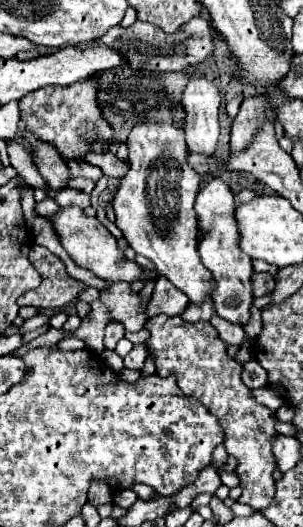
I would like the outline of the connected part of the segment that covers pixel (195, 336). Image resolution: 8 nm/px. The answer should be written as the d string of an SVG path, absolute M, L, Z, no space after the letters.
M156 315L146 321L146 329L152 333L146 347L154 355L156 373L160 377L174 375L182 393L198 399L222 425L224 447L238 459L236 475L242 487L242 497L238 501L256 511L270 507L274 495L272 473L276 469L272 443L278 435L278 417L270 413L268 407L260 405L252 397L252 391L242 383L242 365L228 357L228 345L218 337L218 331L210 323L184 323L180 317Z

